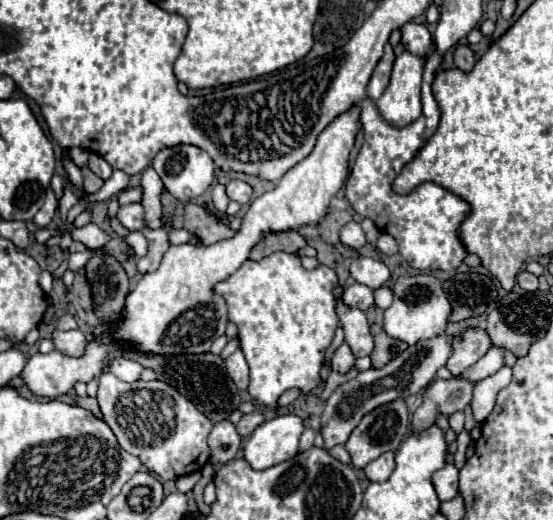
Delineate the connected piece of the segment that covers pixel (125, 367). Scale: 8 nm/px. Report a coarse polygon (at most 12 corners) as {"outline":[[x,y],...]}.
{"outline":[[113,357],[109,371],[127,383],[141,377],[141,365]]}

